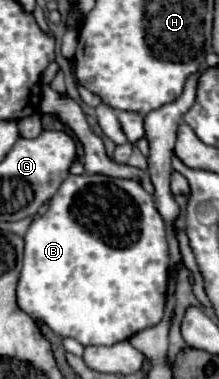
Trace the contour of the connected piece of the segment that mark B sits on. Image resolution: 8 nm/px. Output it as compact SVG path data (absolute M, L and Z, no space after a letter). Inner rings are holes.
M80 174L68 176L58 192L52 196L50 206L44 214L36 216L24 236L26 250L24 250L24 266L18 282L18 306L36 320L44 320L58 336L74 338L84 346L110 346L120 340L128 340L132 334L156 326L162 320L164 304L166 304L166 284L168 284L168 268L170 268L170 254L168 254L168 240L166 240L166 224L160 212L154 206L152 196L136 182L136 180L120 180L110 178L104 174Z

